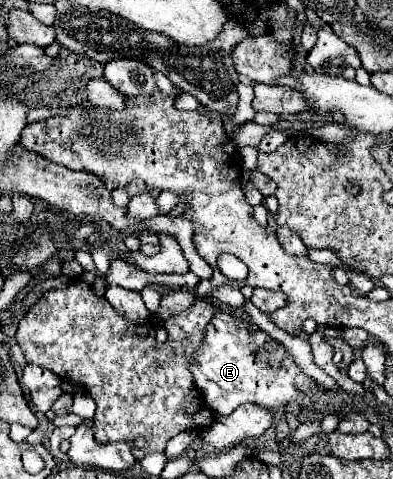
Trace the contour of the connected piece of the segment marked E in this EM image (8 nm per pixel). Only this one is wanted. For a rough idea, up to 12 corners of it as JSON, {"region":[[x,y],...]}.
{"region":[[230,314],[190,370],[222,416],[246,402],[330,412],[280,342]]}

